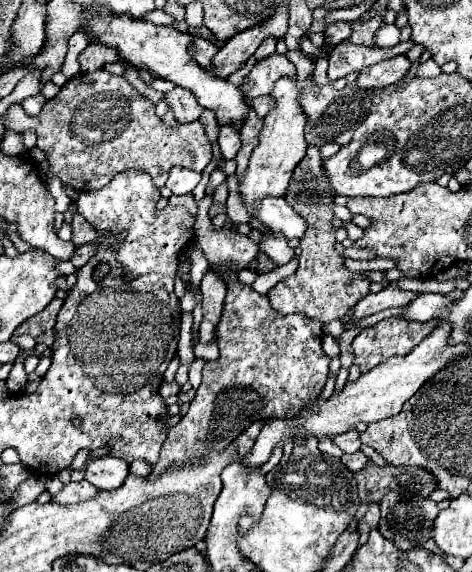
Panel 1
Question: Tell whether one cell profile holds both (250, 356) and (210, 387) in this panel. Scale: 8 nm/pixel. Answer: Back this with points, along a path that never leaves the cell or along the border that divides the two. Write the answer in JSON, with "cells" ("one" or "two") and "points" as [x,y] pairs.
{"cells":"one","points":[[229,370]]}

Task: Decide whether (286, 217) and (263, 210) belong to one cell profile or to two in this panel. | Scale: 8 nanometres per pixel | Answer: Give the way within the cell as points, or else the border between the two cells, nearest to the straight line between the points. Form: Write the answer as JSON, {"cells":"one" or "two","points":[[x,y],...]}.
{"cells":"one","points":[[275,217]]}

